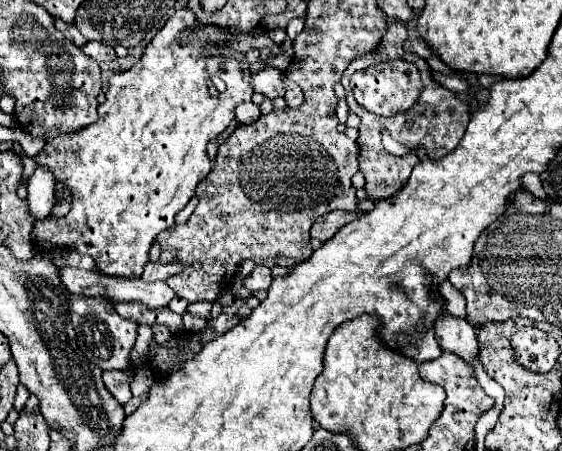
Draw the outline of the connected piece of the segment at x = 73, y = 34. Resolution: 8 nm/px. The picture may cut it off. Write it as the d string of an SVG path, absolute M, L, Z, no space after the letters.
M55 18L55 28L57 28L59 32L63 32L63 36L65 36L67 40L71 40L75 46L83 46L83 44L87 42L87 40L83 40L83 36L81 36L79 28L75 28L75 24L67 24L67 22Z

